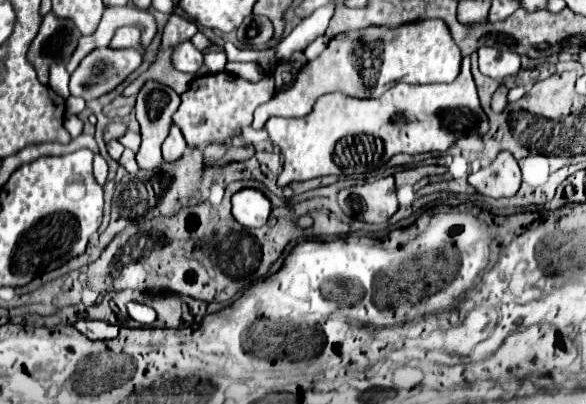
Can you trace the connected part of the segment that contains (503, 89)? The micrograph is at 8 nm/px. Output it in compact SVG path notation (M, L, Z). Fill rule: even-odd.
M500 85L498 91L496 91L494 97L492 97L492 109L494 109L496 113L500 113L500 111L504 111L506 105L508 105L508 87L506 87L506 85Z

